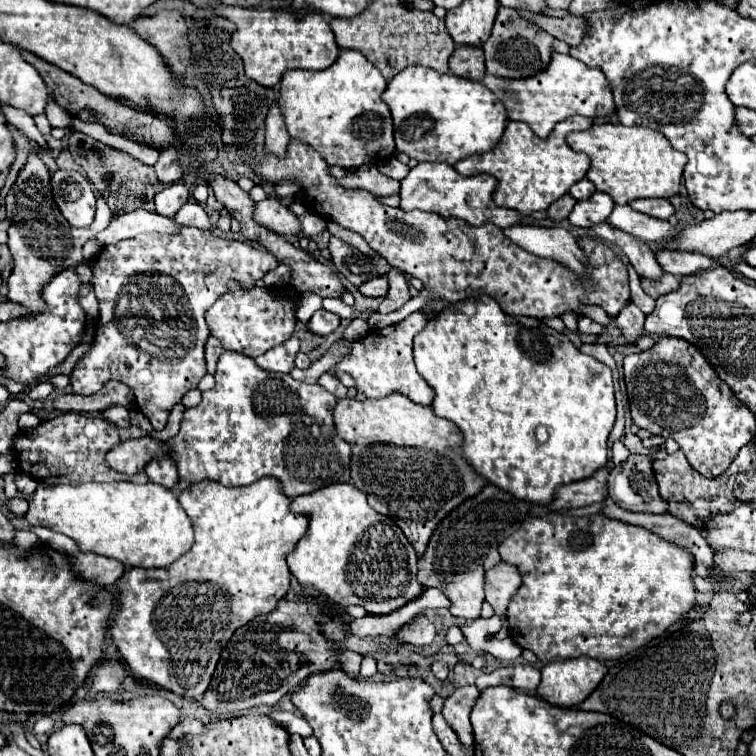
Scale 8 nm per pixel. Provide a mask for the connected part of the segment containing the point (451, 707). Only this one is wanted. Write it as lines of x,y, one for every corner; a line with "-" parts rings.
463,686
457,688
451,696
445,698
443,704
443,718
447,720
447,724
457,732
459,740
467,746
473,744
473,730
471,730
471,722
469,722
469,712
475,706
477,698
479,698
479,690
477,686

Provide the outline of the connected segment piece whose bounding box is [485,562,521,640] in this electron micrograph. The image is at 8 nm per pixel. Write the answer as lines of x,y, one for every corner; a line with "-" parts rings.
499,562
491,570
485,572
485,600
493,606
495,614
503,618
501,630
495,634
495,638
502,640
509,637
509,623
507,620
507,606
515,592
519,590
521,584
521,574
517,566

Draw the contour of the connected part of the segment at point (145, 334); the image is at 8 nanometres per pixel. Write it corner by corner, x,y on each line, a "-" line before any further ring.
181,226
181,232
177,234
149,234
105,246
91,264
91,284
99,300
97,336
89,352
71,372
73,392
95,394
107,380
119,380
133,390
139,412
149,418
153,428
163,430
171,408
181,402
185,392
197,388
199,380
207,374
203,358
203,346
209,338
209,328
203,318
205,310
209,310
209,306
223,292
227,292
225,282
229,278
241,282
241,286
247,290
277,266
279,260
267,250
257,250
239,240
225,240
215,236
211,230
199,230
191,226

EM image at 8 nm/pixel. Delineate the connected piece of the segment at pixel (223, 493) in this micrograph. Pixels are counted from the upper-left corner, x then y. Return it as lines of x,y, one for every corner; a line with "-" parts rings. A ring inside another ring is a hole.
271,476
239,488
203,480
183,490
179,502
193,522
195,544
167,568
129,568
123,574
119,580
121,610
111,628
111,638
133,678
183,698
195,698
205,694
221,650
231,634
253,616
275,610
279,598
287,594
291,572
285,558
305,534
309,516
291,512
293,498
283,494
283,484
-
159,634
169,634
169,646

